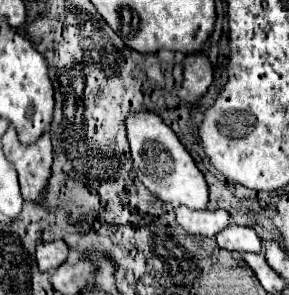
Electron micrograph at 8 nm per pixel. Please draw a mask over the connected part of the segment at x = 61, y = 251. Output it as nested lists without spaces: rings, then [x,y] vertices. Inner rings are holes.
[[[52,240],[36,248],[36,262],[42,272],[58,268],[66,260],[66,256],[68,256],[68,246],[64,240]]]

